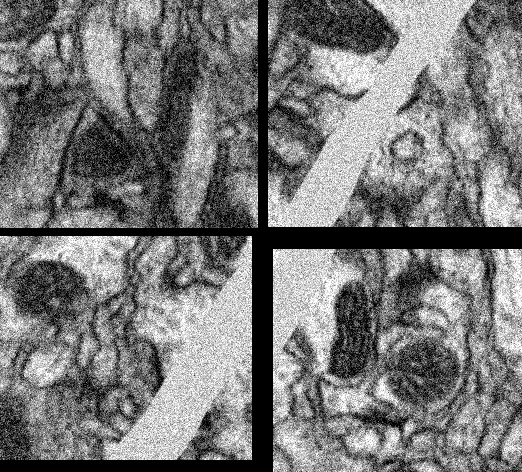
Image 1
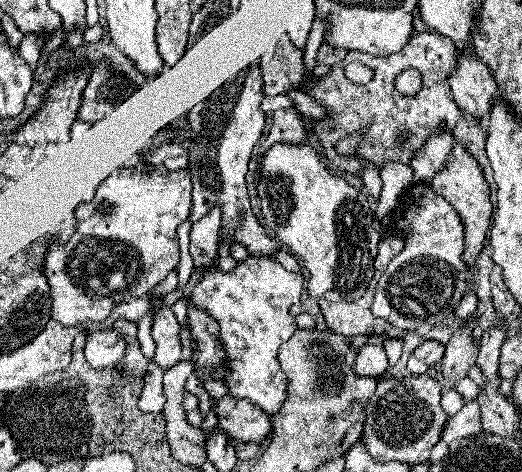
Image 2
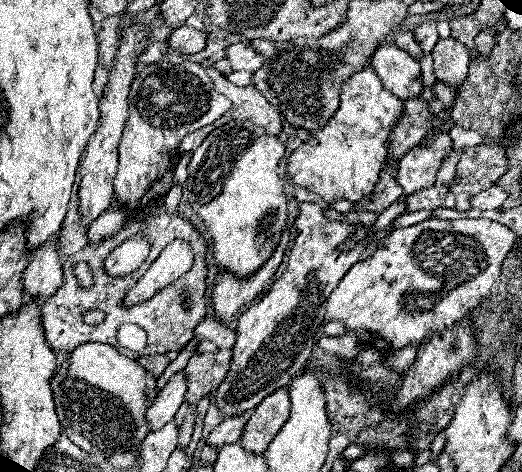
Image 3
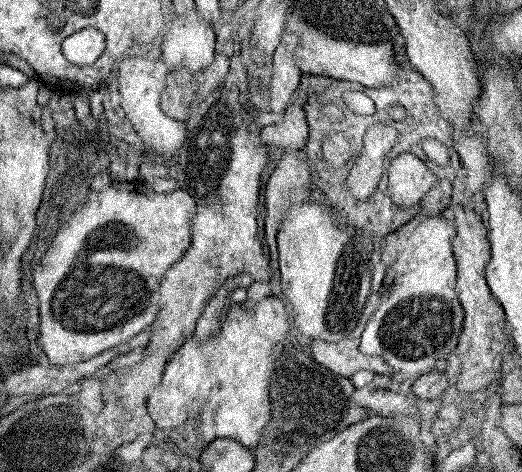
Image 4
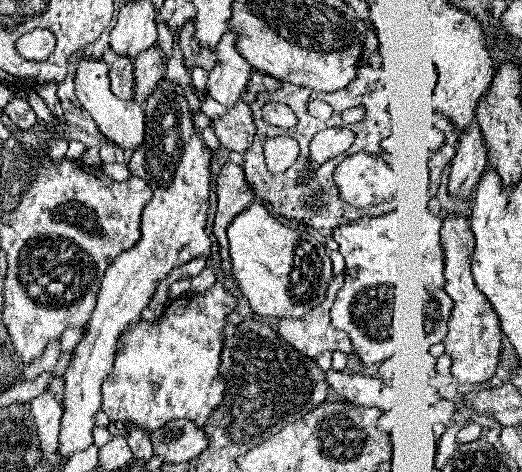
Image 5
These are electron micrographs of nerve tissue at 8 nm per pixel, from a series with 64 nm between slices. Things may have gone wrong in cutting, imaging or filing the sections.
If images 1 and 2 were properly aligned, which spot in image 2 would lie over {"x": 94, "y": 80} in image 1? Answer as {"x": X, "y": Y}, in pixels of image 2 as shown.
{"x": 120, "y": 22}

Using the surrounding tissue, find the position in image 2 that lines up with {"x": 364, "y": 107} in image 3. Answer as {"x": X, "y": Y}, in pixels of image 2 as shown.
{"x": 255, "y": 373}

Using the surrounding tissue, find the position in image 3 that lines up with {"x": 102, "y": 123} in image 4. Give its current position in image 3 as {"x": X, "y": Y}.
{"x": 371, "y": 424}

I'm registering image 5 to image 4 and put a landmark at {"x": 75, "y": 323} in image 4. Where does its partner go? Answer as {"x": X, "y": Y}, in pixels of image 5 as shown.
{"x": 39, "y": 291}

